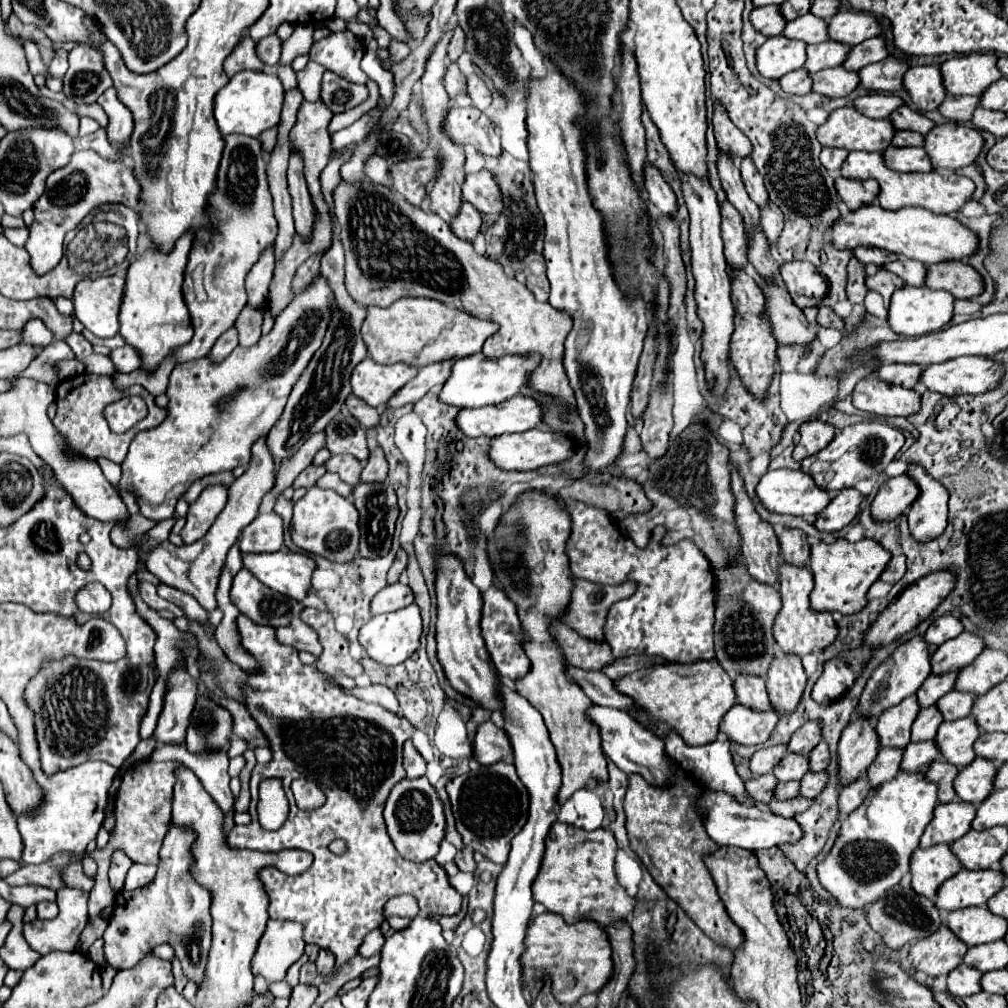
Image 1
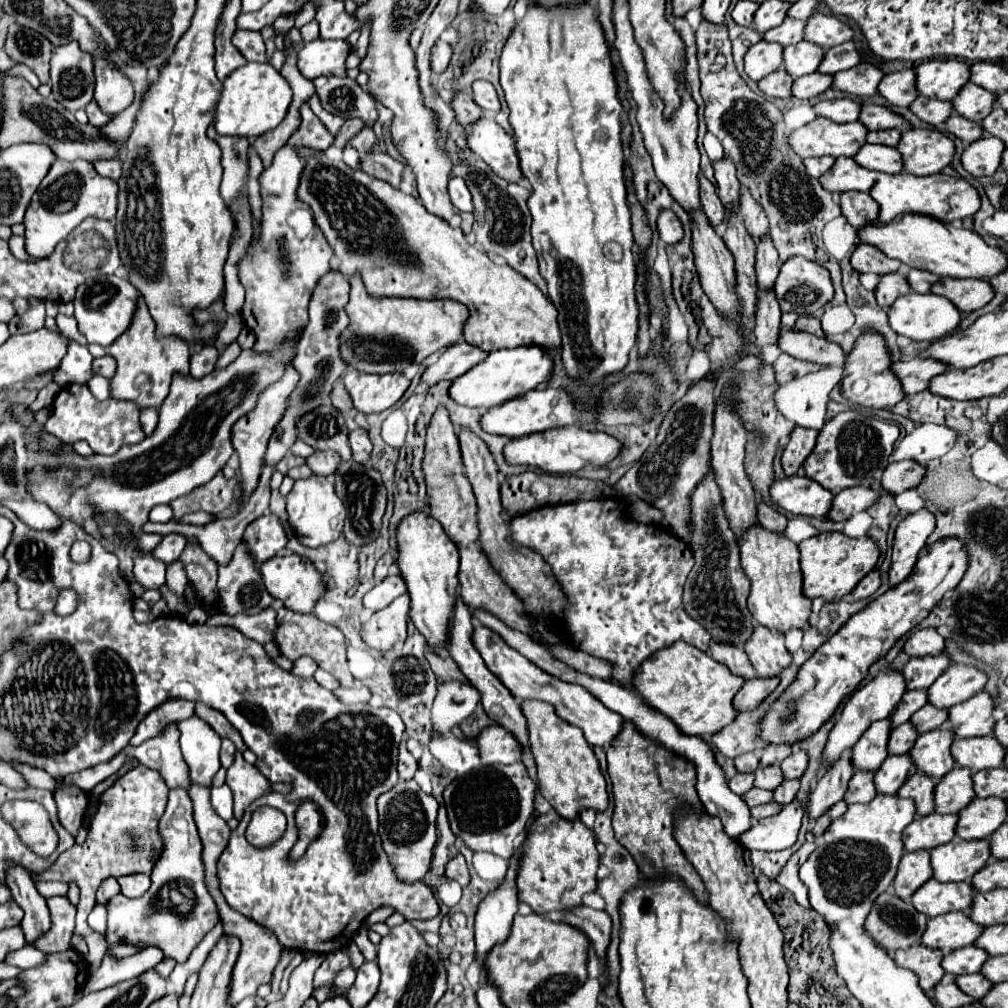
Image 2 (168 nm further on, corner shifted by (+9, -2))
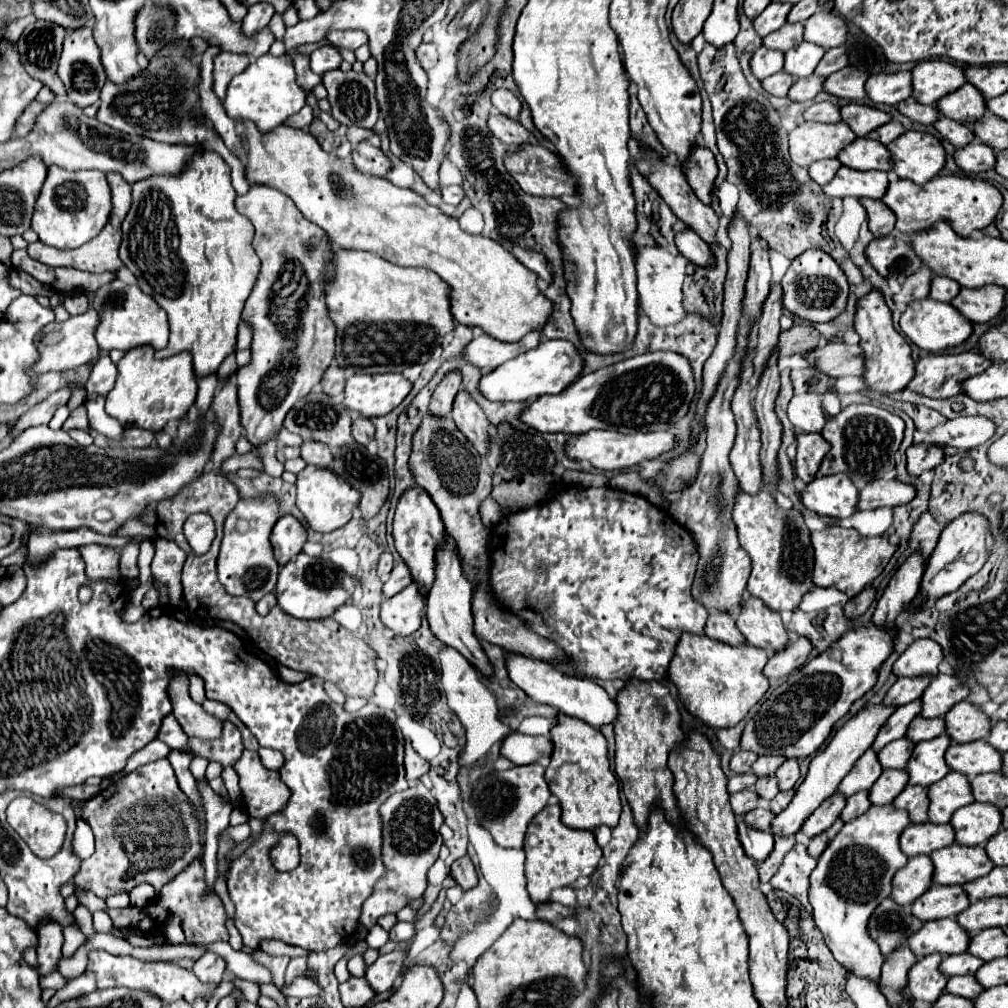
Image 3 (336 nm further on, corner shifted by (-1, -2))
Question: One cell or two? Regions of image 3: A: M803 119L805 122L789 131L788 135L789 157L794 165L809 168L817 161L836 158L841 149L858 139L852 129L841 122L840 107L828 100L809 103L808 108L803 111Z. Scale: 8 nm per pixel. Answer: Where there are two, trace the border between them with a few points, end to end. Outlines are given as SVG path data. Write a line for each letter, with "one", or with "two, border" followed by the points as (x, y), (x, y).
A: two, border (805, 122), (823, 122), (840, 122)

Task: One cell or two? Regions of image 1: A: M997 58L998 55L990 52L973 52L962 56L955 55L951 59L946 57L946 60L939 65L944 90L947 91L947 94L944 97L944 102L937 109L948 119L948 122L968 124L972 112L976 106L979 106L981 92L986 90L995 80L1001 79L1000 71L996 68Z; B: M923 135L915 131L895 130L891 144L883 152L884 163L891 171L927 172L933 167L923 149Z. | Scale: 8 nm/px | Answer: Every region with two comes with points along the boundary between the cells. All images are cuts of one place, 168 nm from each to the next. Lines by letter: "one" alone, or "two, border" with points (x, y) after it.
A: two, border (947, 94), (963, 95), (978, 96)
B: two, border (890, 144), (894, 146), (922, 147)

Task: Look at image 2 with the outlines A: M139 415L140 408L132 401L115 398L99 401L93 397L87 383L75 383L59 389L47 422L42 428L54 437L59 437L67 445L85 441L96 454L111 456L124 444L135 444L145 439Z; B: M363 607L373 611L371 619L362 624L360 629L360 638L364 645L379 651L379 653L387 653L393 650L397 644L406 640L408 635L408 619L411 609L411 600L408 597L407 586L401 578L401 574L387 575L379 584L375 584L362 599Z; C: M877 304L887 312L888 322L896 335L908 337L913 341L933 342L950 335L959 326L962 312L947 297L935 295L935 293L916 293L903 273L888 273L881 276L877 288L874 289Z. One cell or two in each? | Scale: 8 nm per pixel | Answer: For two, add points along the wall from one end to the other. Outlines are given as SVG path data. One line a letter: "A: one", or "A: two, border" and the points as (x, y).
A: one
B: two, border (407, 594), (404, 593), (397, 596), (383, 608), (374, 612)
C: two, border (911, 291), (899, 296), (888, 307), (887, 312)

